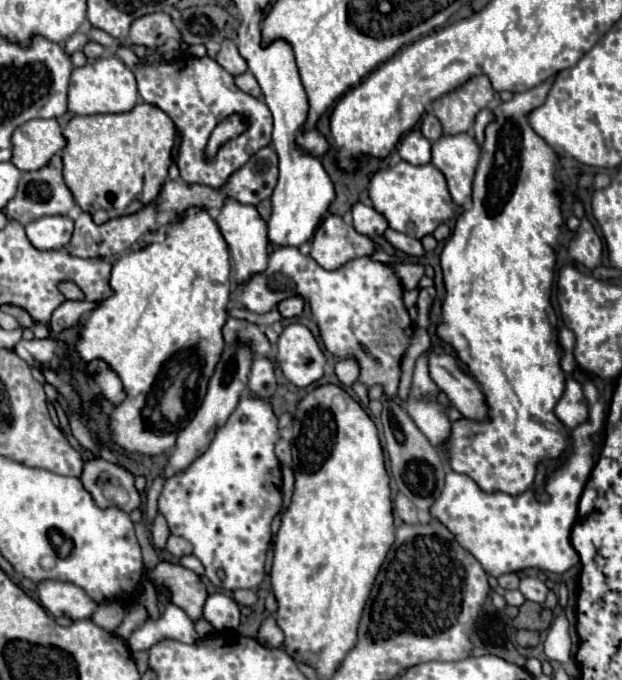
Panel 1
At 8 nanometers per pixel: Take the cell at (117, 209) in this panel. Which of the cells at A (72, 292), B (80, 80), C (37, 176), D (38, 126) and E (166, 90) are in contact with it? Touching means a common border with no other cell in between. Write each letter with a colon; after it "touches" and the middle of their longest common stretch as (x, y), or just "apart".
A: apart
B: touches (106, 113)
C: touches (65, 182)
D: touches (63, 137)
E: touches (164, 112)

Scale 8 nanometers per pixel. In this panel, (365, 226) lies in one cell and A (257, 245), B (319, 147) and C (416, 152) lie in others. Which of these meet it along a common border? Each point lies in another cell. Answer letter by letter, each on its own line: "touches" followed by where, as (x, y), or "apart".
A: apart
B: apart
C: apart

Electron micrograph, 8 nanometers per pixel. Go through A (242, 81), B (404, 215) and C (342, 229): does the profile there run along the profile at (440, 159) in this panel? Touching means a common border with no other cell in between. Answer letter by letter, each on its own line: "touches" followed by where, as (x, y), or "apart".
A: apart
B: touches (445, 181)
C: apart

